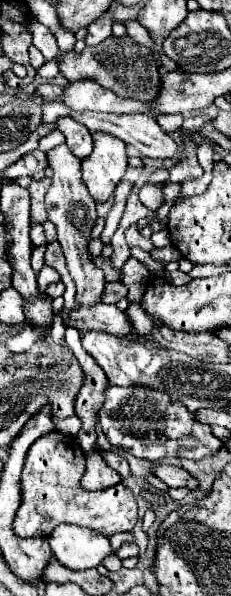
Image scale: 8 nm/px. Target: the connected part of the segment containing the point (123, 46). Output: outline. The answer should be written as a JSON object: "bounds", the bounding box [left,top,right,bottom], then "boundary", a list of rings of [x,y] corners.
{"bounds":[30,16,160,100],"boundary":[[[30,16],[30,30],[32,30],[32,44],[42,52],[44,60],[58,60],[60,74],[66,80],[96,80],[98,84],[104,84],[104,88],[112,88],[118,96],[132,96],[134,100],[152,100],[156,96],[156,88],[160,88],[160,72],[154,64],[154,56],[148,48],[134,42],[130,36],[108,36],[98,46],[86,46],[82,52],[74,52],[70,48],[68,52],[62,52],[56,44],[54,34],[40,24],[34,16]]]}

